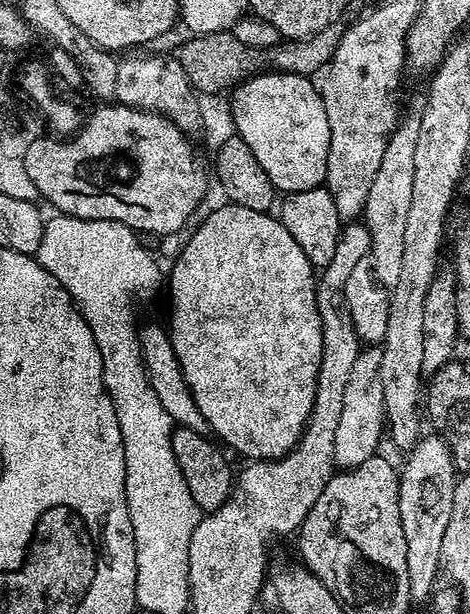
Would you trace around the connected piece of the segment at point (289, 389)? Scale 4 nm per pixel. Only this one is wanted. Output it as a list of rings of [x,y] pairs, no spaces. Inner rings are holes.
[[[225,204],[214,210],[194,231],[189,231],[190,239],[182,246],[174,267],[168,270],[168,286],[170,282],[170,326],[168,333],[170,343],[176,352],[176,360],[180,360],[180,368],[196,406],[206,420],[209,431],[227,447],[231,446],[246,460],[277,460],[289,454],[298,444],[302,432],[310,421],[310,413],[314,407],[316,396],[316,380],[320,372],[320,356],[322,355],[322,325],[320,312],[316,304],[316,268],[304,256],[300,244],[292,240],[288,228],[273,213],[265,210],[253,210],[243,206]]]

